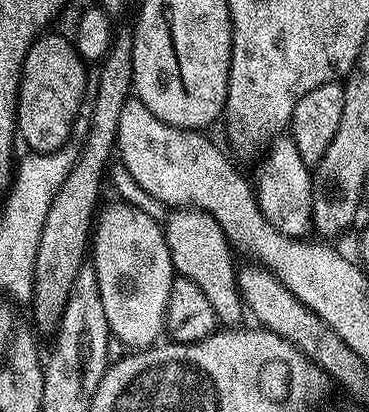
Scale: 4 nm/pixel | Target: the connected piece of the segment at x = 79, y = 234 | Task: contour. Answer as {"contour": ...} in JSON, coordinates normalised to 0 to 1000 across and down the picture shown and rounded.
{"contour":[[[320,68],[309,78],[298,114],[268,150],[268,165],[274,180],[263,187],[263,209],[249,218],[257,231],[257,260],[247,279],[247,308],[220,352],[214,386],[203,386],[192,415],[182,415],[182,434],[171,434],[171,454],[160,454],[160,464],[149,464],[138,483],[127,534],[117,541],[117,570],[106,580],[84,733],[84,779],[103,811],[141,811],[152,801],[171,765],[171,745],[182,735],[182,716],[192,716],[192,687],[203,687],[214,648],[236,633],[257,515],[266,505],[263,483],[274,473],[274,430],[279,439],[312,371],[322,269],[333,269],[333,250],[352,243],[360,214],[358,68]]]}

